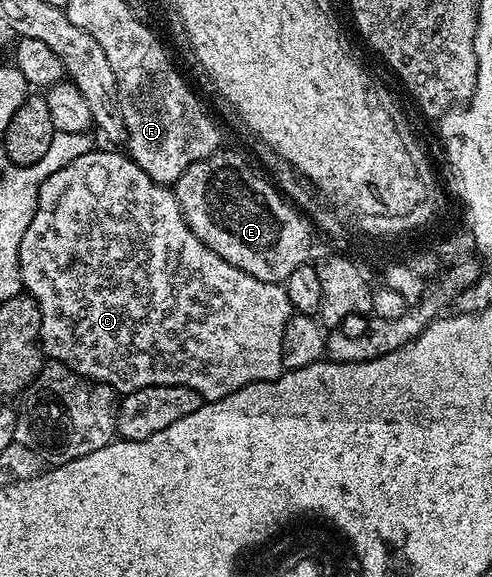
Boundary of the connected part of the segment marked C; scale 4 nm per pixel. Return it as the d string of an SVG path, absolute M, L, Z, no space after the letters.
M125 152L85 153L80 155L80 159L72 159L72 163L60 167L60 171L44 179L38 188L38 210L32 215L32 223L28 223L28 231L24 231L24 239L20 239L18 262L23 290L40 307L40 344L43 354L50 361L58 361L90 381L111 385L119 394L125 395L153 385L179 385L192 387L192 391L199 393L206 401L215 401L245 385L274 381L284 372L281 343L284 329L292 316L285 284L261 281L248 275L248 271L240 271L240 267L232 267L232 263L220 259L216 251L192 235L173 192L167 186L156 184Z

